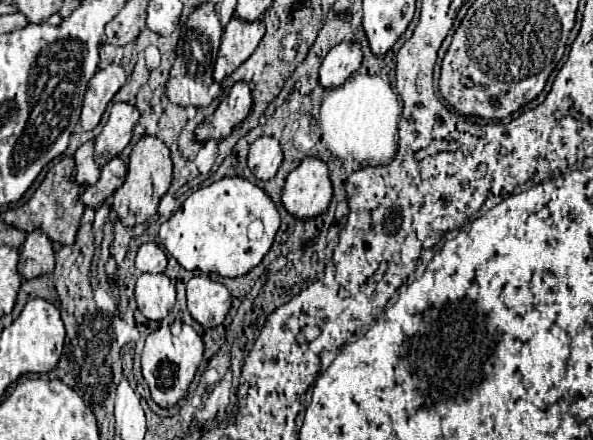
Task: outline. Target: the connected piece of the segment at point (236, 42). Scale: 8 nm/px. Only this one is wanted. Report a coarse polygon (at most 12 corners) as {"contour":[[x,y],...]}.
{"contour":[[231,17],[223,31],[213,79],[223,81],[247,61],[265,23]]}

